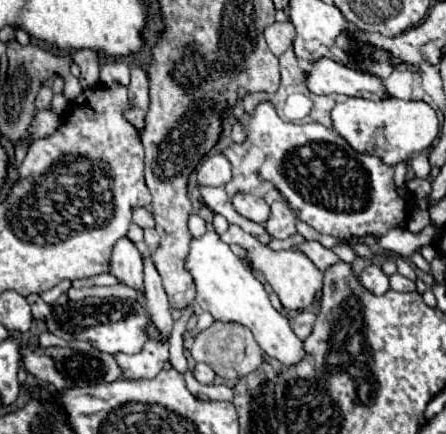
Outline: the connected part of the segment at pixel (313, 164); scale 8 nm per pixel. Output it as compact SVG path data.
M261 103L249 121L237 123L231 139L233 143L249 139L253 145L261 145L269 157L259 175L285 195L301 221L323 235L351 237L373 233L383 237L395 227L395 215L405 215L409 209L411 195L405 187L395 187L393 167L383 165L379 157L355 153L339 133L319 123L295 125L281 121L271 103Z

